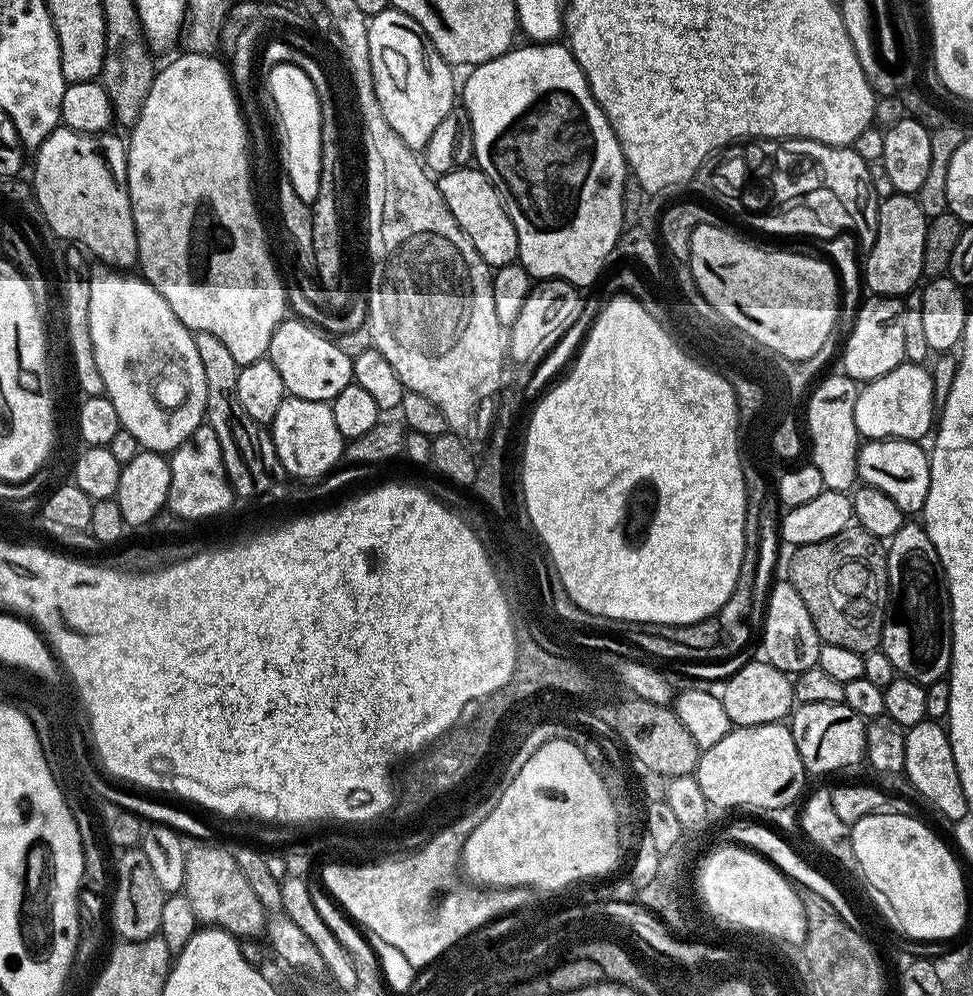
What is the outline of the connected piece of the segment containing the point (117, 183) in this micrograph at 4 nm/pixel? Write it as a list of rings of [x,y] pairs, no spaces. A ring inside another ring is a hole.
[[[67,126],[57,127],[35,153],[34,195],[40,216],[52,227],[54,235],[72,240],[68,242],[75,242],[93,257],[96,255],[102,263],[112,267],[109,269],[135,269],[140,251],[126,183],[126,144],[123,139],[112,135],[97,138],[92,134],[73,132]]]

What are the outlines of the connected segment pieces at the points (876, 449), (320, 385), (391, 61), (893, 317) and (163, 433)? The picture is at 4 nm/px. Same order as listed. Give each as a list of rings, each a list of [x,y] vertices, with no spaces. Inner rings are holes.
[[[868,440],[861,443],[857,454],[859,479],[865,485],[882,490],[882,494],[894,498],[905,514],[923,513],[926,494],[930,490],[930,456],[920,447],[914,440]]]
[[[285,318],[276,327],[266,358],[281,375],[288,396],[331,402],[338,394],[342,394],[342,390],[346,390],[348,384],[353,383],[353,357],[342,354],[335,339],[299,318]]]
[[[391,6],[369,19],[366,47],[366,59],[372,71],[372,89],[376,91],[378,106],[386,122],[390,124],[394,134],[398,134],[398,138],[406,142],[406,146],[413,150],[423,150],[430,142],[434,130],[438,130],[438,122],[442,122],[442,118],[446,118],[446,114],[450,114],[457,103],[458,80],[456,84],[455,78],[452,77],[453,65],[446,63],[438,54],[438,50],[434,50],[422,26],[418,26],[414,18]]]
[[[873,295],[868,299],[859,305],[854,316],[856,321],[852,324],[852,333],[844,344],[842,372],[857,382],[877,380],[882,378],[882,374],[890,374],[890,370],[905,363],[901,318],[906,307],[905,301],[878,295]]]
[[[108,274],[112,276],[104,276],[101,280],[98,278],[92,280],[90,286],[90,338],[94,346],[94,358],[98,362],[98,370],[102,370],[102,382],[106,389],[106,395],[110,402],[114,402],[114,410],[118,410],[118,418],[120,426],[126,430],[130,430],[130,434],[134,434],[134,438],[138,438],[141,449],[150,452],[159,452],[161,454],[171,454],[176,451],[178,446],[182,446],[182,442],[186,442],[195,434],[200,425],[206,420],[206,374],[202,374],[202,361],[198,358],[198,346],[193,333],[189,332],[188,327],[181,322],[174,314],[174,310],[170,310],[170,306],[162,294],[158,294],[158,290],[154,290],[154,286],[143,278],[137,280],[127,280],[124,274]]]

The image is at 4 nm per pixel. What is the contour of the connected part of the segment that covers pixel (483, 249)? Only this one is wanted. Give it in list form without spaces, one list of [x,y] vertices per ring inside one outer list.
[[[475,166],[455,168],[452,172],[443,173],[438,183],[450,214],[454,214],[454,222],[462,226],[462,234],[466,234],[470,242],[474,242],[474,250],[478,250],[488,267],[495,270],[517,263],[520,254],[518,230],[514,230],[514,222],[504,208],[500,193],[488,180],[488,175]]]

